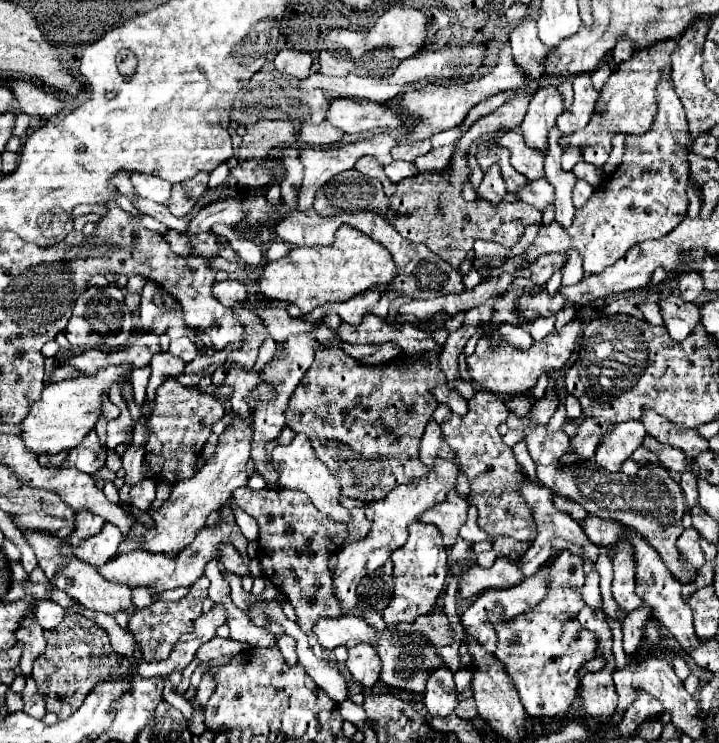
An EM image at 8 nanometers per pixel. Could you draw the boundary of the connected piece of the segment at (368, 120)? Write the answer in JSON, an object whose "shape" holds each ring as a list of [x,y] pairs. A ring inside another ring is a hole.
{"shape":[[[337,98],[329,102],[327,108],[327,122],[331,122],[335,128],[355,134],[355,132],[369,132],[377,128],[389,128],[399,130],[405,124],[397,112],[391,112],[389,106],[377,104],[377,102],[357,102],[349,98]]]}

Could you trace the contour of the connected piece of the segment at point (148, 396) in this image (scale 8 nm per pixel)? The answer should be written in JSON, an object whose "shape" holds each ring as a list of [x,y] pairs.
{"shape":[[[155,354],[151,358],[151,378],[149,378],[149,384],[147,384],[147,392],[145,392],[145,402],[141,406],[153,406],[155,404],[155,390],[169,378],[169,376],[177,376],[177,374],[183,374],[185,370],[185,362],[181,358],[175,358],[171,354]]]}

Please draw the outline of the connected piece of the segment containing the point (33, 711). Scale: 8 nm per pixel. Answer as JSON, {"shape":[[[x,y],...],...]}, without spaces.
{"shape":[[[29,676],[25,678],[25,688],[23,688],[23,692],[21,692],[21,698],[23,698],[23,702],[25,702],[25,708],[23,708],[25,714],[29,714],[29,716],[33,716],[33,718],[43,718],[43,716],[45,716],[45,702],[43,702],[43,698],[39,696],[33,678],[29,678]]]}

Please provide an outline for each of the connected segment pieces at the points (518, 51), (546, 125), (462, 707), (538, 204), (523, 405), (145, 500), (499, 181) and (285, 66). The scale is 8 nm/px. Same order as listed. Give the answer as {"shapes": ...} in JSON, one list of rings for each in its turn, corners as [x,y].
{"shapes":[[[[525,16],[511,32],[509,36],[513,58],[517,64],[521,64],[523,72],[529,74],[531,80],[537,80],[537,74],[543,74],[543,68],[539,66],[547,54],[547,46],[537,36],[537,24],[531,16]]],[[[557,86],[539,88],[529,102],[525,120],[521,122],[521,132],[525,136],[525,142],[531,148],[545,152],[547,132],[555,124],[555,118],[561,112],[563,112],[563,94],[559,92],[559,88]]],[[[469,698],[461,700],[461,702],[459,702],[459,708],[455,708],[455,714],[457,714],[459,718],[465,718],[465,720],[473,720],[473,718],[478,715],[474,700],[469,700]]],[[[541,178],[541,180],[533,180],[527,188],[519,190],[517,196],[519,196],[519,200],[523,200],[543,212],[549,204],[555,202],[555,188],[549,184],[549,180]]],[[[515,396],[507,404],[509,404],[509,412],[513,412],[517,416],[523,416],[523,414],[527,414],[531,410],[531,402],[529,402],[527,396]]],[[[143,478],[143,480],[137,482],[137,484],[131,488],[131,492],[129,492],[131,504],[137,506],[137,508],[141,508],[141,510],[147,510],[149,504],[155,500],[155,488],[157,488],[157,486],[155,486],[153,480]]],[[[493,164],[493,166],[489,168],[489,172],[483,174],[483,180],[481,180],[477,192],[479,192],[481,198],[489,200],[491,204],[499,204],[499,202],[503,200],[505,180],[503,180],[503,176],[501,176],[499,164]]],[[[281,50],[275,56],[275,68],[287,76],[293,78],[307,78],[309,76],[309,68],[311,68],[313,56],[309,52],[299,52],[299,50]]]]}

